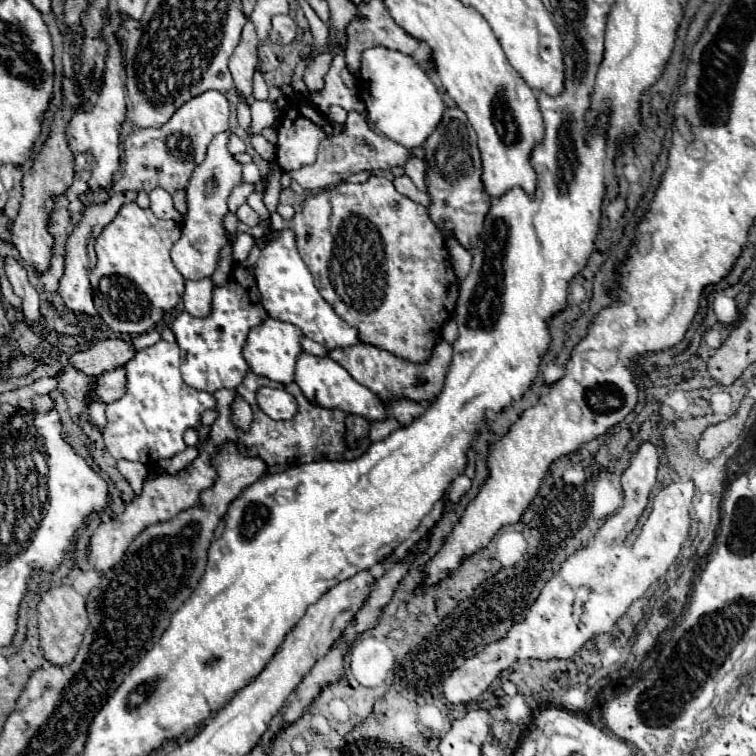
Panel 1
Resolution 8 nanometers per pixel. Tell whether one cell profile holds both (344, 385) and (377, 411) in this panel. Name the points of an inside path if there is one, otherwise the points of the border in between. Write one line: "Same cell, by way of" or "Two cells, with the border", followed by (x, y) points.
Same cell, by way of (380, 409)

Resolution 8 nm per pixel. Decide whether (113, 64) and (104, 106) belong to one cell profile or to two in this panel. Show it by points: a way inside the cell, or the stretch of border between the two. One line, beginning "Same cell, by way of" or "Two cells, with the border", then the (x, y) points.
Same cell, by way of (111, 85)

